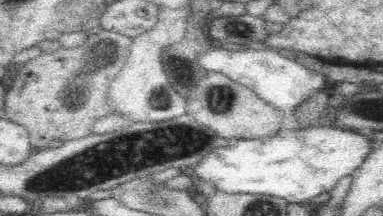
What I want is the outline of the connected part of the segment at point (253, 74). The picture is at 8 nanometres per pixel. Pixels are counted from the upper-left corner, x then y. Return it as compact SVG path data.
M213 45L210 50L198 54L198 61L207 71L225 74L230 80L253 90L264 102L283 112L292 112L314 92L331 88L331 84L322 73L310 70L270 47L260 50L247 46L247 49L243 50L228 50Z

